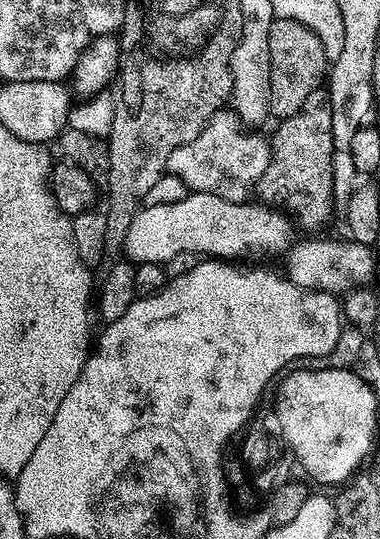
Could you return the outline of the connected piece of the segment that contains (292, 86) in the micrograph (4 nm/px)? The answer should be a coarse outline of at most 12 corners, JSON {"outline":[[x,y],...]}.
{"outline":[[269,28],[270,113],[293,116],[324,85],[329,59],[312,30]]}

